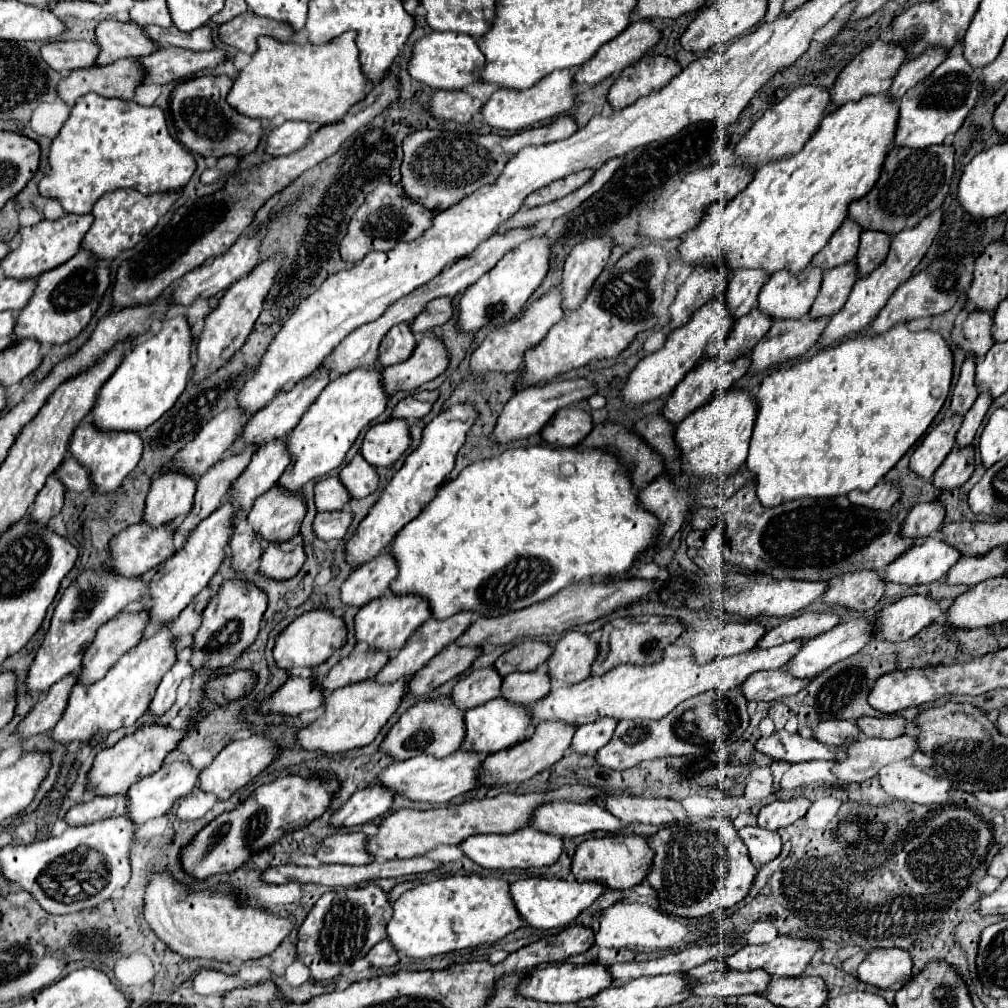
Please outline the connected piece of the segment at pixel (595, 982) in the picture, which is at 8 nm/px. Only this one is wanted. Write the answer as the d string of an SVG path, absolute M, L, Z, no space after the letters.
M552 964L544 970L536 970L532 978L524 980L520 986L520 994L526 998L542 1000L542 1002L582 1002L586 998L592 998L594 994L614 986L614 978L608 972L608 966L604 964L584 964L584 966L574 966L574 964Z

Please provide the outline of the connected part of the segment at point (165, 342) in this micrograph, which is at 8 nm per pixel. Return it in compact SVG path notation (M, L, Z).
M176 316L162 322L156 336L138 342L114 370L114 374L102 384L96 394L96 404L90 410L90 422L100 432L142 432L154 424L186 388L192 362L192 334L184 316Z

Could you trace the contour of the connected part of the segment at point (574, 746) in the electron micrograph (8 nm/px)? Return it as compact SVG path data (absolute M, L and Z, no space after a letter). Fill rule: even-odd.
M604 718L602 722L594 722L590 726L578 726L568 750L576 754L592 754L600 750L604 744L608 744L614 728L616 722L612 718Z

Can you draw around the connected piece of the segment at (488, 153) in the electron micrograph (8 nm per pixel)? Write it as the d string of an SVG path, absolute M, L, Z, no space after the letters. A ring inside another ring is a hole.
M568 116L558 118L548 128L532 128L512 136L498 134L468 134L468 132L450 132L450 130L416 130L408 134L402 142L404 158L400 166L400 186L404 196L426 206L432 212L442 212L454 202L474 194L480 186L494 182L504 170L506 162L518 154L518 150L534 144L550 144L572 136L578 130L576 122Z

